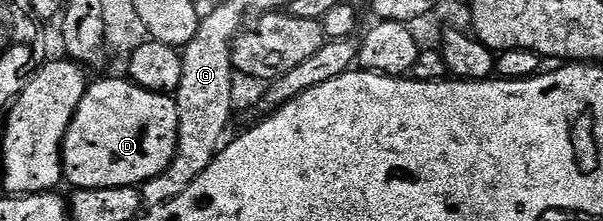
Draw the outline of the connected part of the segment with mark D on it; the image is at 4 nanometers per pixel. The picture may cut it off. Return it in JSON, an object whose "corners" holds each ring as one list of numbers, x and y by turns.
{"corners":[[128,78,96,80,83,94,61,144,61,167,74,189,128,188,160,176,177,152,179,114,172,95,143,90]]}

